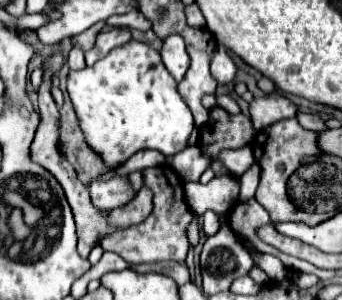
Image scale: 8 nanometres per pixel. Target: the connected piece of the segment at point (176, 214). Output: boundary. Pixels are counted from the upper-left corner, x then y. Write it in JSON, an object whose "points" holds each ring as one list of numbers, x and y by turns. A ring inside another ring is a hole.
{"points":[[170,167,142,169,142,177,144,177,144,185,152,189,154,195,152,213,138,225,130,225,126,229,114,229,100,241,100,247,104,251,114,251,122,255,128,263,154,263,164,259,184,261,190,249,186,227,192,221,192,211,184,201,184,181]]}

